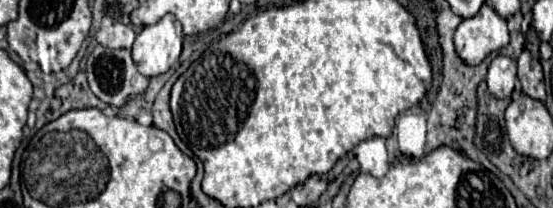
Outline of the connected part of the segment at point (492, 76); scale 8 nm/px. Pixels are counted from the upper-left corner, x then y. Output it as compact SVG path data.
M497 55L491 61L489 73L487 73L489 91L497 99L509 99L511 93L513 93L513 87L515 87L515 79L517 79L517 63L515 63L515 59Z

